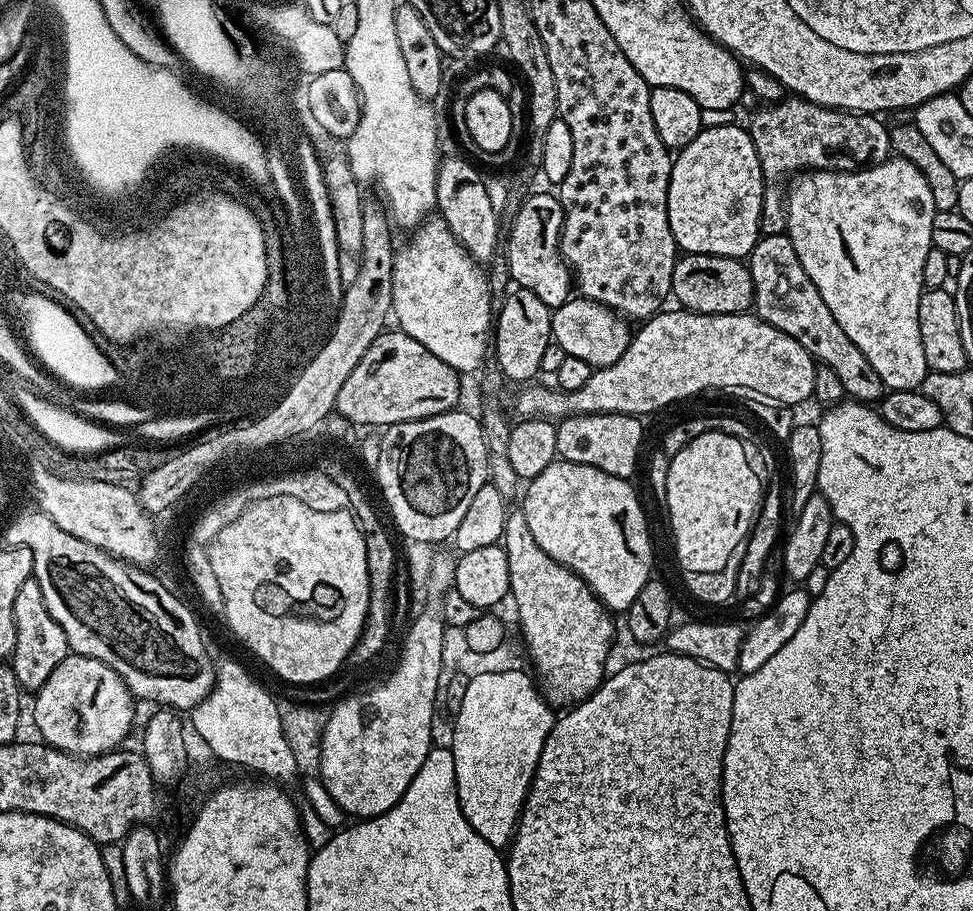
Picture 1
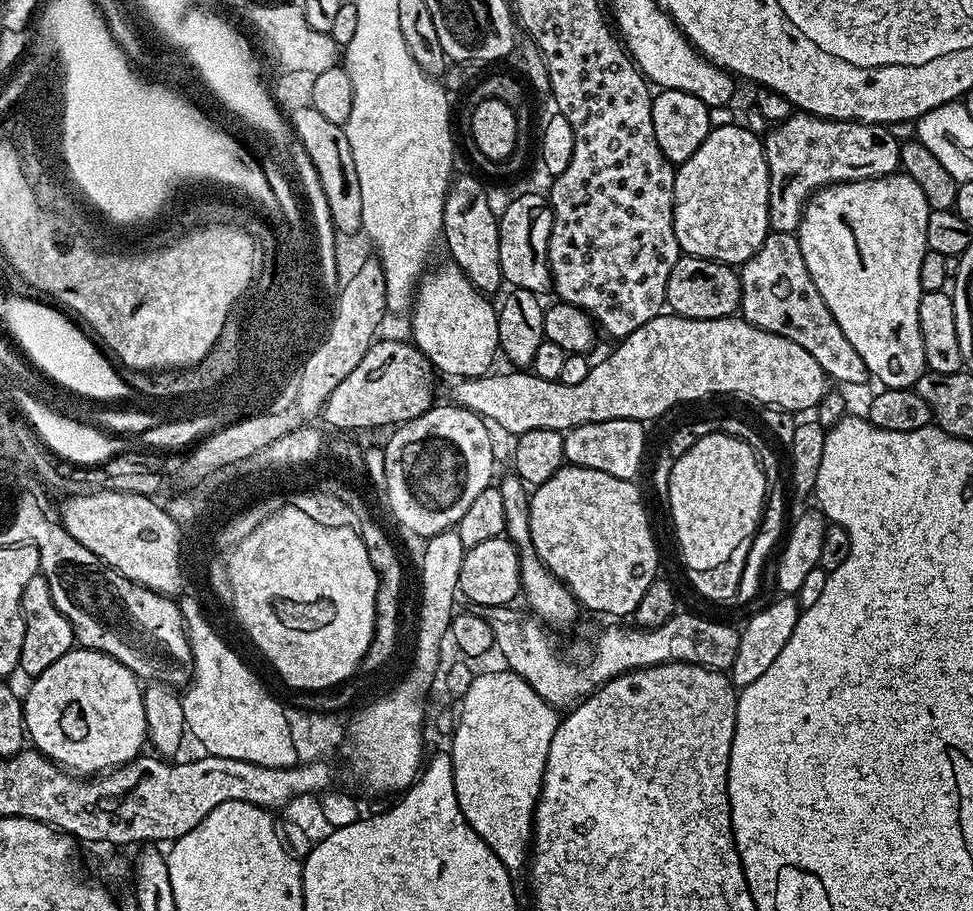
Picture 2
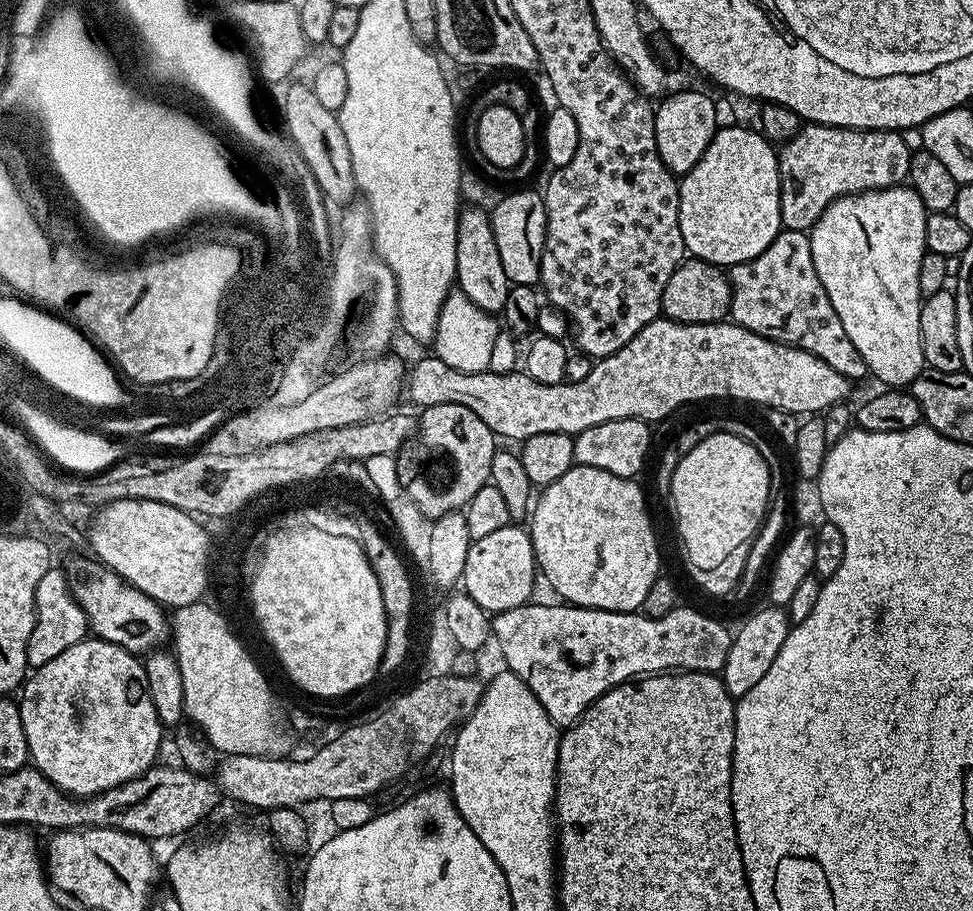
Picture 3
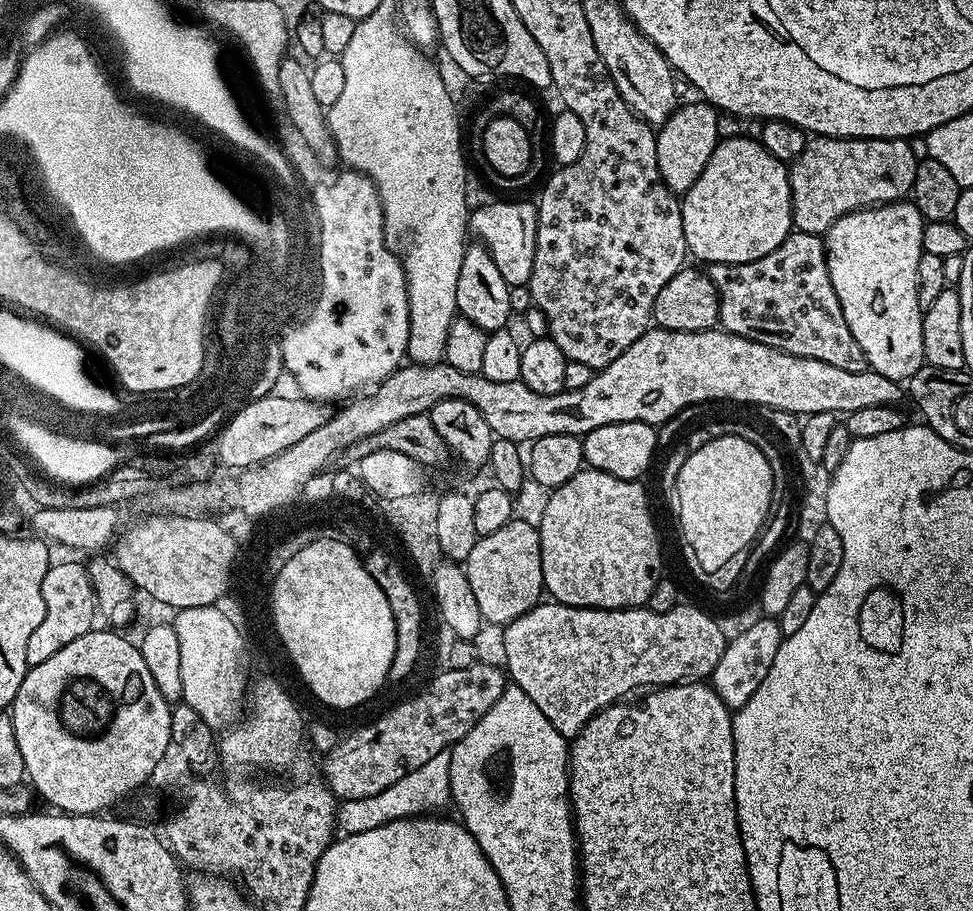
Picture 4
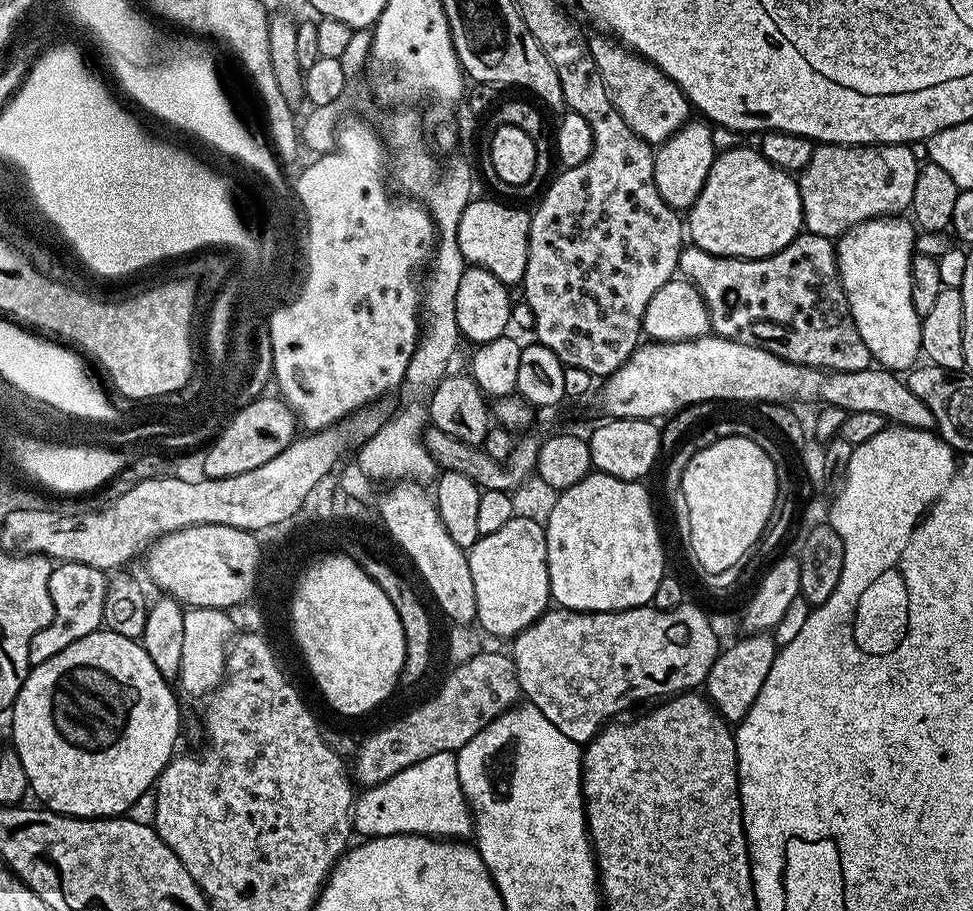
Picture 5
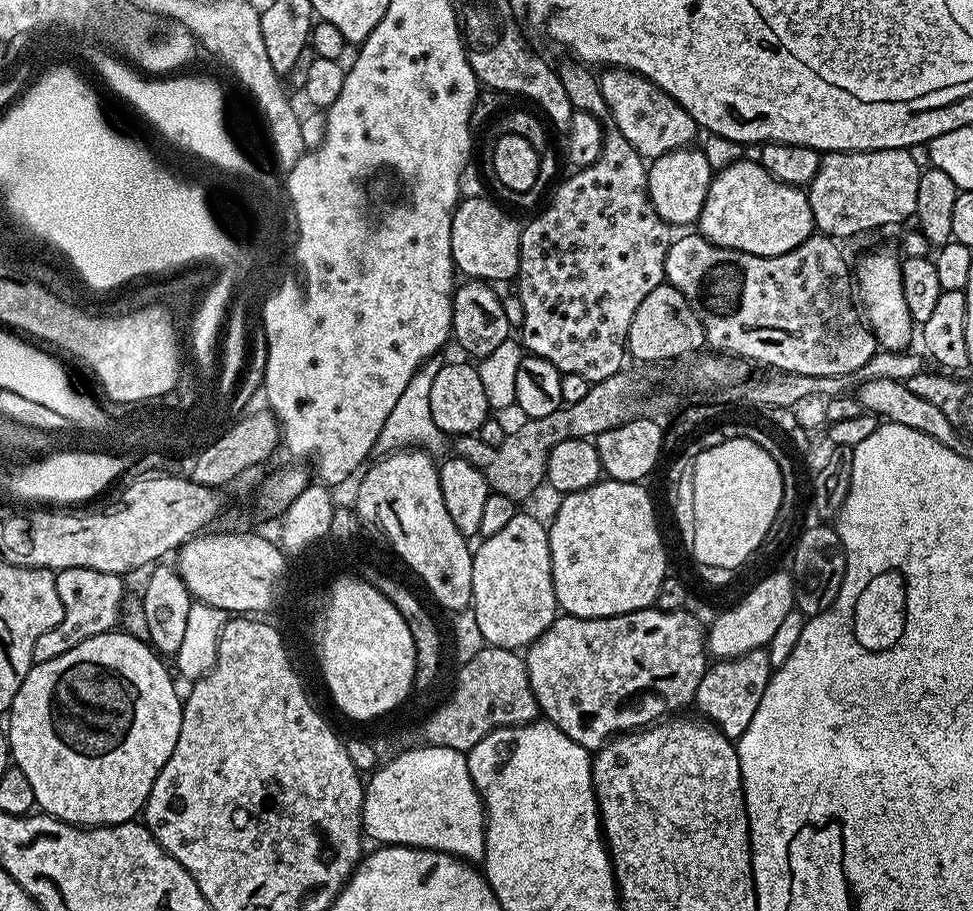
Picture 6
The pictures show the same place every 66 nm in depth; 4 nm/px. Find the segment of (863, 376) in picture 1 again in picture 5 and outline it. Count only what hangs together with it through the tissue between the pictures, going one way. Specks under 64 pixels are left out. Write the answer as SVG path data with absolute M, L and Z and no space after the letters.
M807 230L801 231L800 235L794 238L794 242L790 242L790 246L786 246L781 252L775 252L772 256L758 258L757 260L743 260L733 256L715 256L701 248L685 246L680 250L678 272L683 279L689 280L702 294L702 298L706 302L706 310L710 314L712 332L717 336L734 342L742 342L746 346L758 346L783 360L789 360L807 368L823 368L826 372L866 370L873 363L870 350L866 350L866 342L862 342L862 334L858 334L858 326L854 326L854 318L850 314L850 306L846 302L844 287L840 285L840 271L836 265L836 246L827 236L819 236Z

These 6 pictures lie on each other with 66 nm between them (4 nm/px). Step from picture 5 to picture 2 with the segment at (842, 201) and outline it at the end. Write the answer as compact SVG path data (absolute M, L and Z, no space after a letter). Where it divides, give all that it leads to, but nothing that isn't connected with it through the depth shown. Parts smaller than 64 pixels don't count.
M796 110L790 118L769 129L768 133L763 133L762 143L768 163L768 177L774 182L768 203L768 227L773 232L795 233L800 227L800 219L804 207L808 205L808 199L821 188L827 188L830 184L893 175L900 168L901 141L891 133L893 131L887 125L861 124L858 120L827 120Z

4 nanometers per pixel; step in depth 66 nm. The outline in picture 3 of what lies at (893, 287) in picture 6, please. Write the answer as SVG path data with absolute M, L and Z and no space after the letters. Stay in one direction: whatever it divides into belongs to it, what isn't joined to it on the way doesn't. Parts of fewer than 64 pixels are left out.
M897 186L893 188L874 189L869 192L859 192L857 196L839 196L818 218L818 222L810 229L810 254L814 258L814 270L818 270L818 278L838 314L842 318L842 326L846 334L850 334L850 342L854 342L854 350L862 354L869 373L877 376L884 386L908 386L919 372L925 371L924 355L922 354L922 342L920 341L920 305L922 297L918 286L918 266L922 262L926 251L926 218L928 212L922 206L922 198L911 186Z

